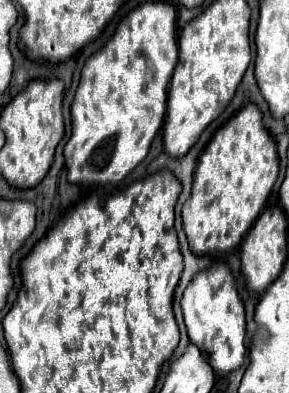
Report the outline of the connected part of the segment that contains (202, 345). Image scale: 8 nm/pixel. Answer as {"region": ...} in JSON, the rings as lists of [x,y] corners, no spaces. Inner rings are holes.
{"region":[[[215,263],[207,271],[195,275],[181,301],[185,325],[191,343],[195,343],[211,363],[217,375],[227,375],[243,365],[245,359],[245,307],[235,289],[235,279],[225,263]]]}

